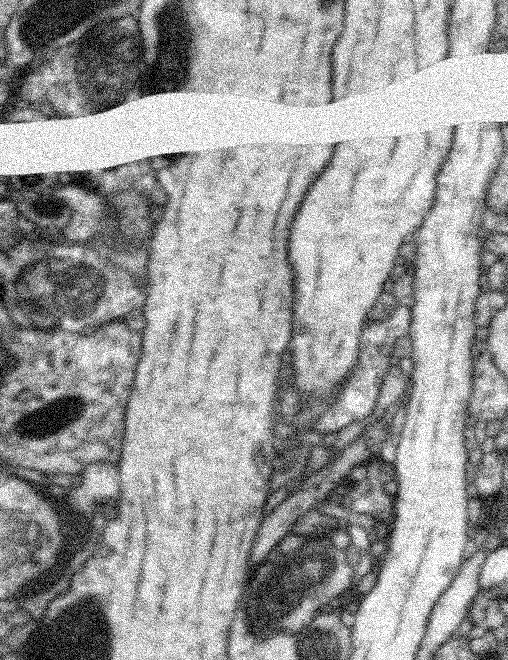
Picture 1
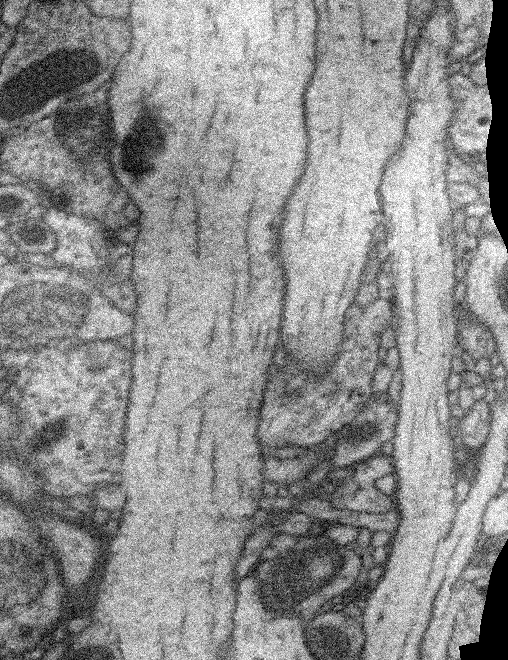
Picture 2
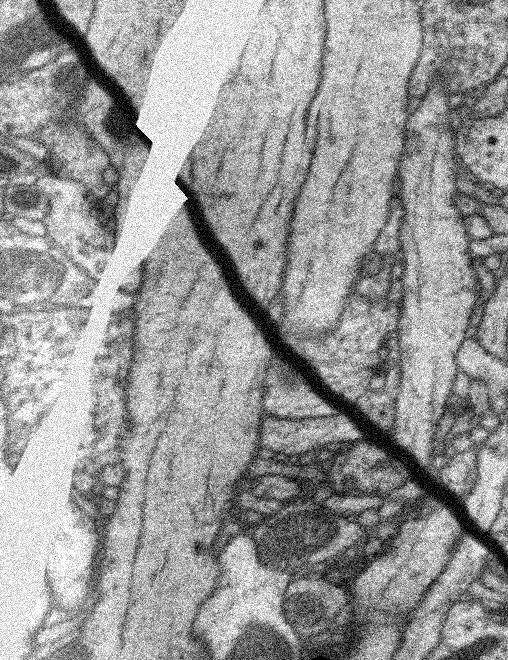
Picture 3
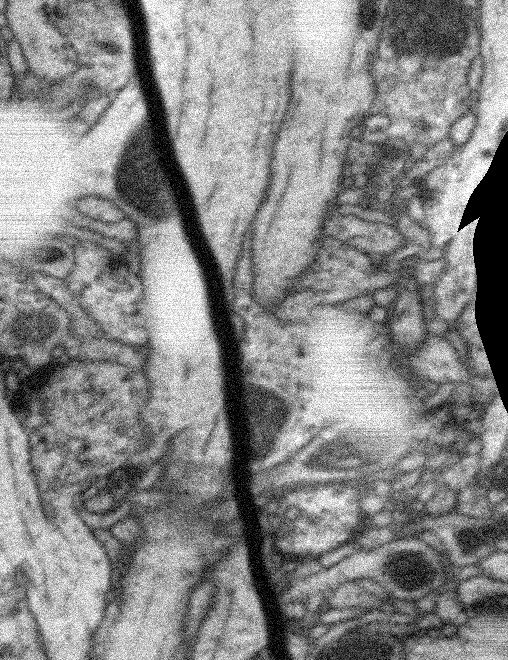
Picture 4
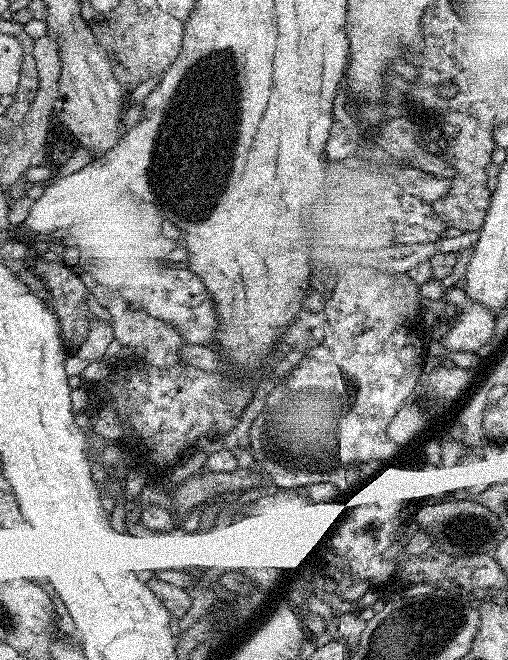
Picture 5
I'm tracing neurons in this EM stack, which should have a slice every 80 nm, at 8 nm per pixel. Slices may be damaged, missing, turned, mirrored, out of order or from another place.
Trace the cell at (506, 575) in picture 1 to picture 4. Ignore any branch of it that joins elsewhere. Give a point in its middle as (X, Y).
(507, 566)

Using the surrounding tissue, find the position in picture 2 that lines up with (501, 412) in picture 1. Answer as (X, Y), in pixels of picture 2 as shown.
(485, 360)

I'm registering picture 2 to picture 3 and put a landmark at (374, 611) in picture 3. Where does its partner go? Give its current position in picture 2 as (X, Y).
(389, 636)

